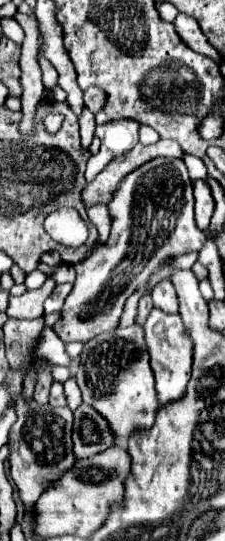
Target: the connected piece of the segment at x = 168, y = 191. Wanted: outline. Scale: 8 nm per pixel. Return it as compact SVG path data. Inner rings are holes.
M157 157L145 165L141 165L137 171L125 177L125 181L119 185L115 191L113 201L109 203L109 211L113 217L111 223L111 235L105 245L95 249L83 263L75 265L77 269L77 281L73 291L69 293L61 313L61 321L53 327L55 333L61 337L63 343L69 341L83 341L87 343L89 339L105 333L105 331L115 331L119 325L119 317L123 313L127 297L137 291L147 277L163 265L163 261L171 257L179 257L191 251L199 251L205 243L205 233L197 229L195 219L193 219L193 183L187 175L187 167L181 159L171 159L171 157Z

